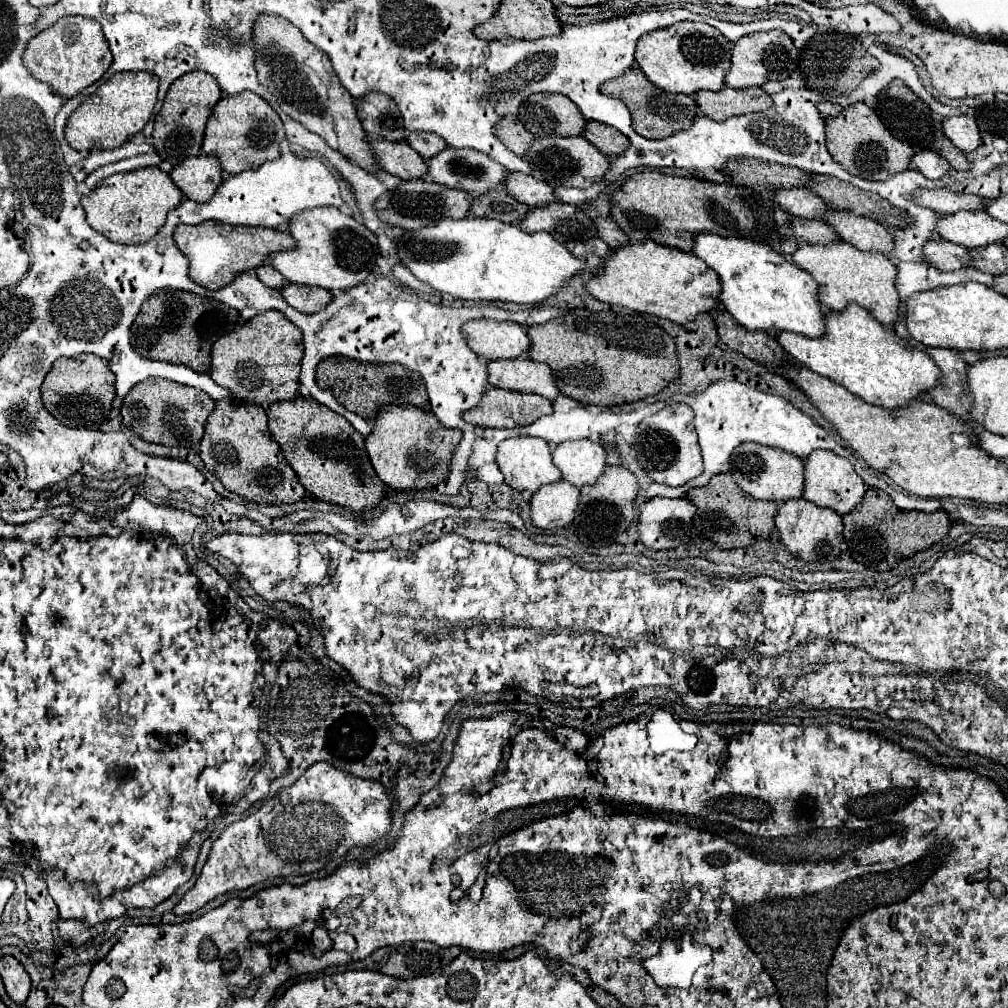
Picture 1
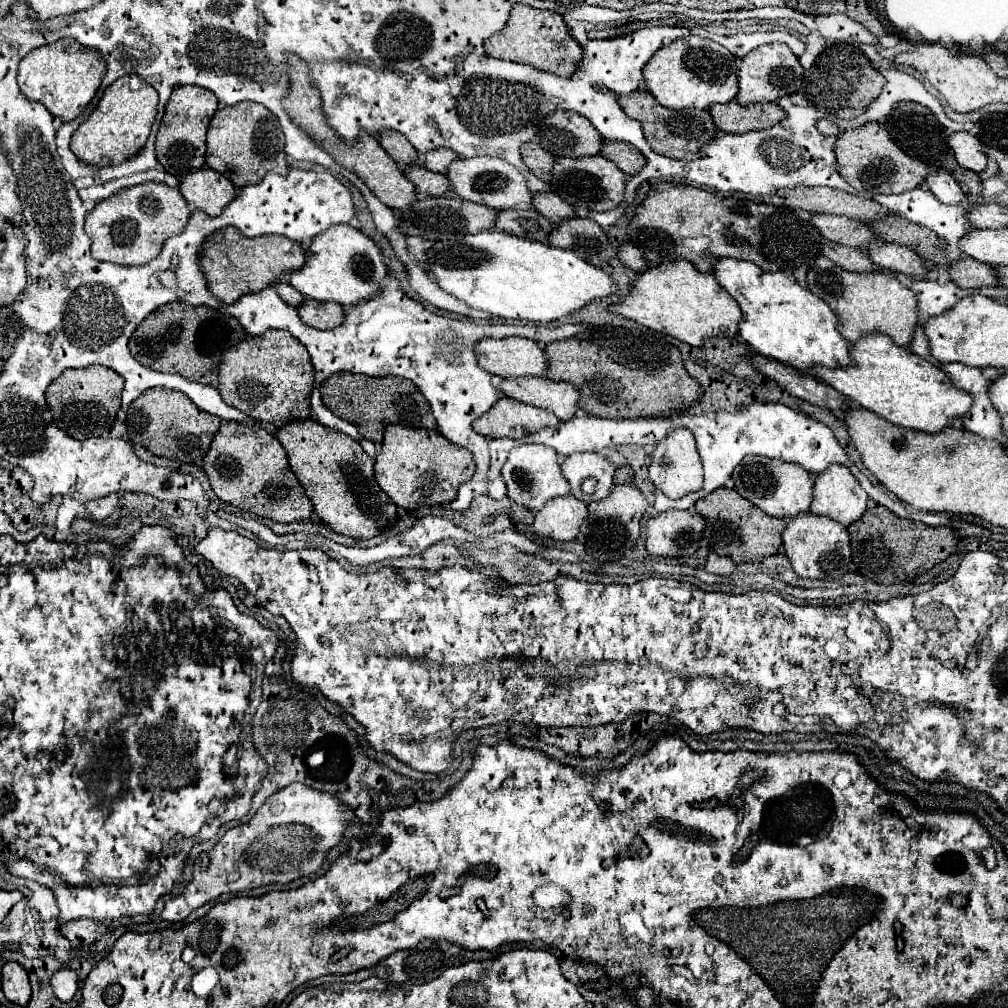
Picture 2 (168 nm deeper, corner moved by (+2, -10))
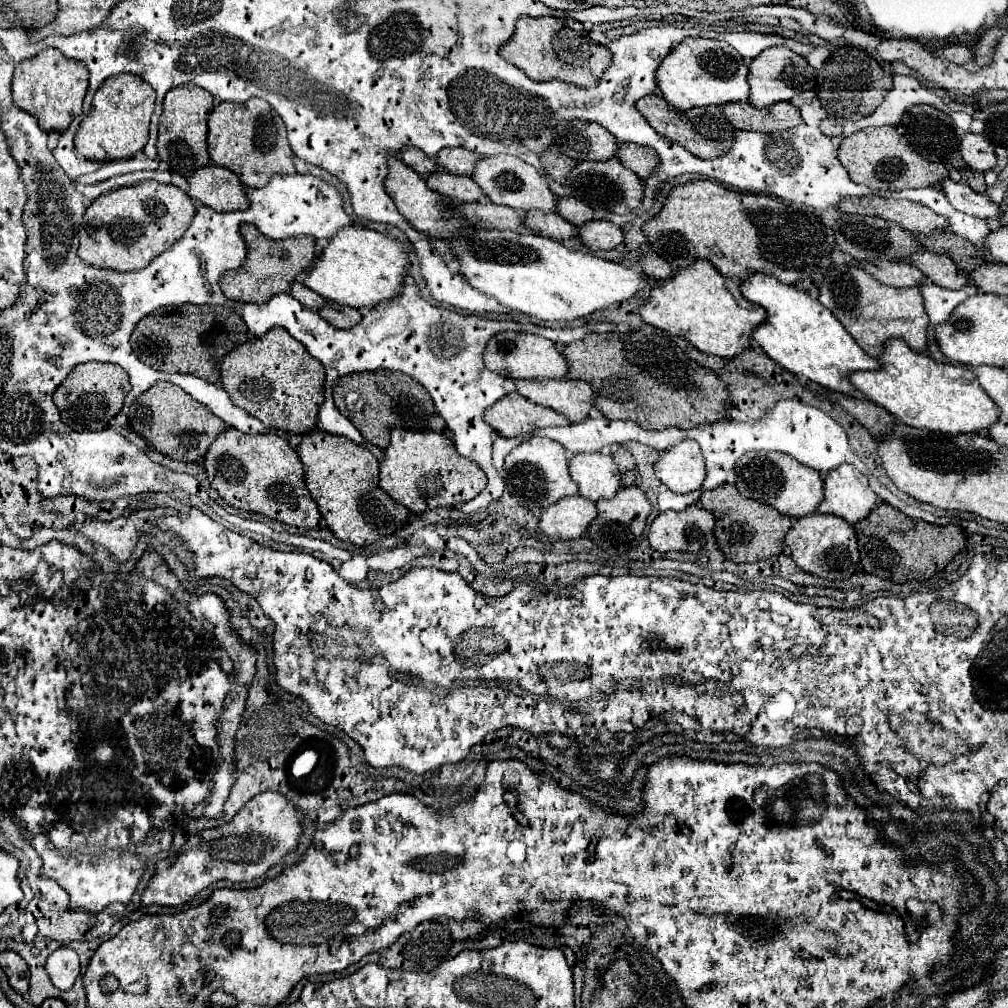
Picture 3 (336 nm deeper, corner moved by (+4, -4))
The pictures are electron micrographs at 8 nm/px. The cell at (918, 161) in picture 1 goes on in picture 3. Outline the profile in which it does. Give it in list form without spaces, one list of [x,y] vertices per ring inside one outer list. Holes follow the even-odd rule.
[[[951,178],[941,182],[943,192],[947,194],[951,206],[955,210],[961,210],[965,214],[971,214],[981,220],[999,220],[1001,218],[1001,208],[995,204],[987,194],[973,192],[967,184],[957,184]]]

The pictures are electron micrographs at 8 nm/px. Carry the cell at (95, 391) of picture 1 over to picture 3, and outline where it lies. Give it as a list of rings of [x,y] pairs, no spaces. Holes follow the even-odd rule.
[[[85,362],[79,364],[71,376],[67,376],[53,394],[53,402],[61,412],[61,420],[75,430],[103,430],[109,426],[123,406],[127,392],[131,390],[127,372],[117,364]]]

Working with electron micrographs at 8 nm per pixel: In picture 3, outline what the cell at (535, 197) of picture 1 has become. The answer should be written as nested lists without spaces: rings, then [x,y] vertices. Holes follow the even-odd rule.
[[[559,198],[557,206],[557,212],[563,214],[575,226],[583,226],[585,222],[593,220],[593,210],[577,198]]]

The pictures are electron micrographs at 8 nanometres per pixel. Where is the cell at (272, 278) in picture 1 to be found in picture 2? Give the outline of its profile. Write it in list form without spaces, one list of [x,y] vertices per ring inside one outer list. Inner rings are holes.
[[[277,282],[273,288],[275,288],[275,292],[281,296],[281,300],[287,302],[287,304],[291,304],[291,306],[299,306],[299,304],[305,300],[305,296],[299,294],[299,292],[297,292],[291,284],[287,284],[287,282]]]

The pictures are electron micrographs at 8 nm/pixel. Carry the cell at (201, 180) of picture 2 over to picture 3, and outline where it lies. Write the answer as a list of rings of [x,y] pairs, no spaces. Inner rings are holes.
[[[203,166],[189,178],[191,198],[201,200],[217,212],[231,212],[249,208],[245,186],[241,180],[223,166]]]

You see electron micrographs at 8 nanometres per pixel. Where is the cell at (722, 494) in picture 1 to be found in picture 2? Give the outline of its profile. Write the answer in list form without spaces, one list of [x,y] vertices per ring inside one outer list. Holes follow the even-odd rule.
[[[717,488],[705,498],[695,502],[695,512],[705,518],[703,538],[711,550],[719,556],[729,556],[733,562],[753,562],[769,554],[777,554],[781,546],[781,530],[785,528],[783,518],[773,518],[761,512],[757,506],[747,502],[737,490]]]

